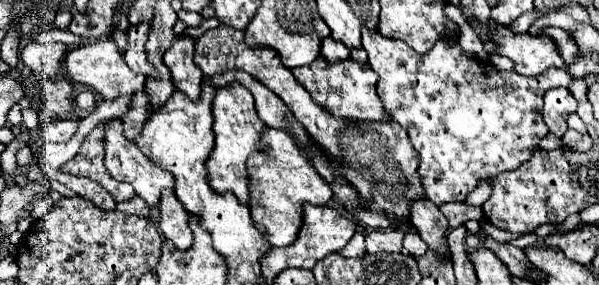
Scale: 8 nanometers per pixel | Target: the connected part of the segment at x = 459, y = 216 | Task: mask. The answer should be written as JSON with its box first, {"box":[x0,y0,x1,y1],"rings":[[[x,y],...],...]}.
{"box":[439,203,483,238],"rings":[[[449,203],[449,205],[441,205],[439,209],[449,219],[449,228],[445,232],[446,238],[456,226],[455,224],[465,224],[467,219],[481,219],[483,217],[483,209],[481,207],[471,207],[467,203]]]}

